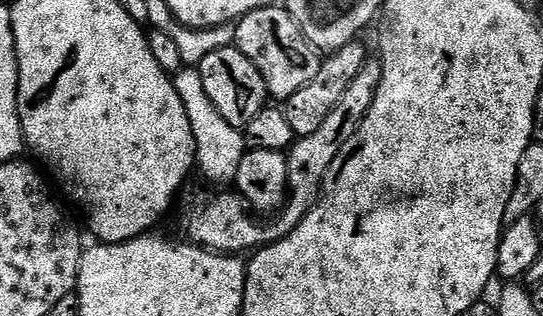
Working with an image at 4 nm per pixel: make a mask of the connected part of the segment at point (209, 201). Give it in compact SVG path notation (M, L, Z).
M368 58L365 66L361 66L361 74L357 74L356 80L349 85L349 90L345 90L341 102L337 102L333 114L325 118L324 124L315 133L298 137L291 145L286 153L287 198L285 206L278 209L277 214L267 219L247 216L249 205L235 190L219 190L216 191L219 192L216 196L211 192L195 192L188 198L187 213L183 216L183 224L187 227L186 239L192 244L210 248L212 252L251 254L293 234L293 230L297 230L300 222L313 210L313 206L317 206L319 196L323 193L325 174L329 174L333 158L341 154L341 146L345 146L345 142L357 134L365 114L369 114L369 106L373 106L373 98L377 98L377 86L381 86L382 73L383 61Z

